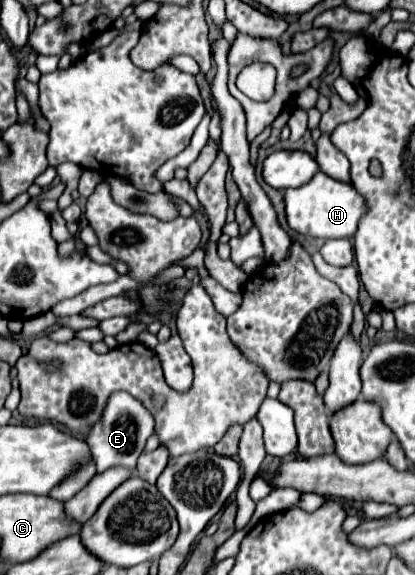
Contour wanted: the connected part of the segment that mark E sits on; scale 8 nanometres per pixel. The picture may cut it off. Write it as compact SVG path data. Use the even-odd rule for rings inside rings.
M128 392L110 394L102 420L90 428L90 434L86 438L86 442L90 444L90 452L92 452L96 470L104 472L106 468L112 468L112 466L134 468L136 460L142 454L144 444L152 432L154 432L154 416L150 416L150 412L146 410L146 406L142 402L138 402Z

